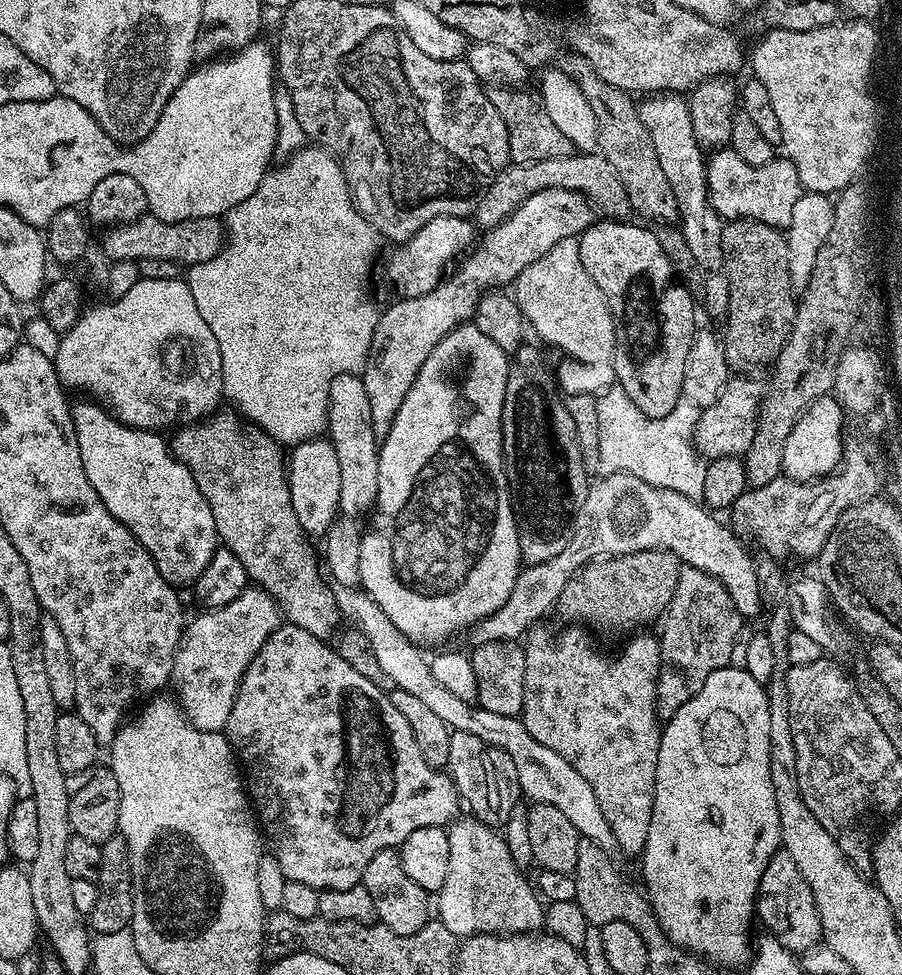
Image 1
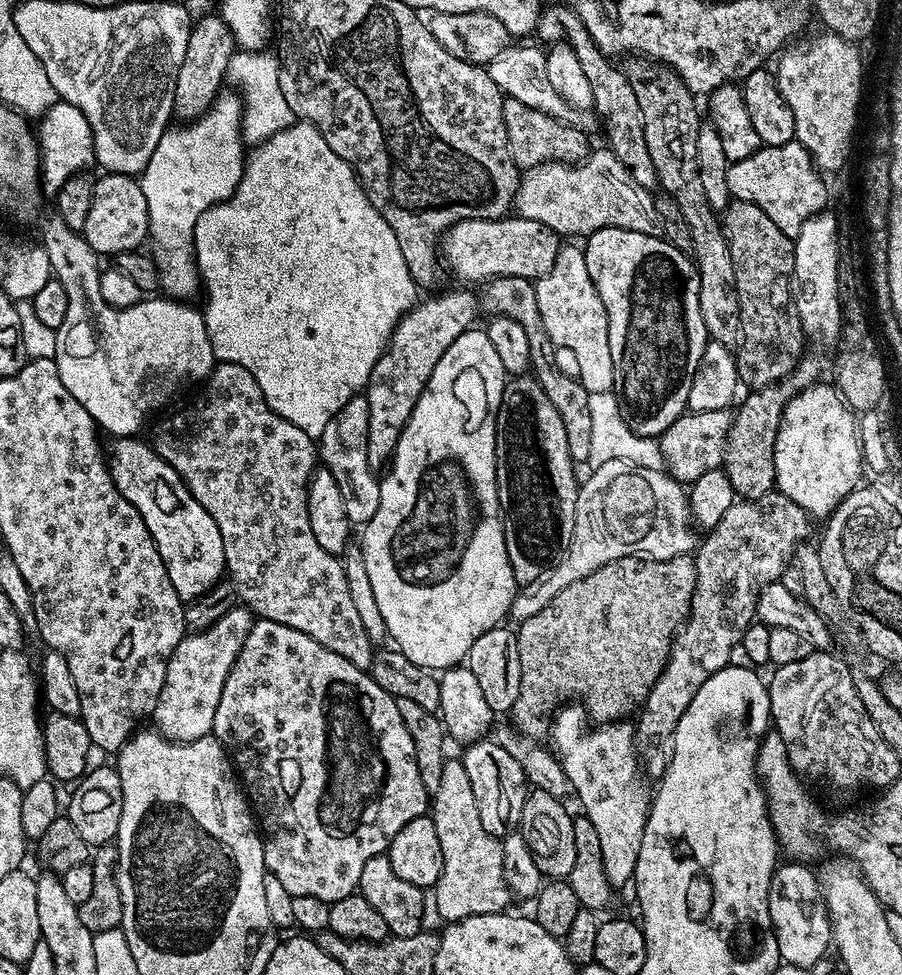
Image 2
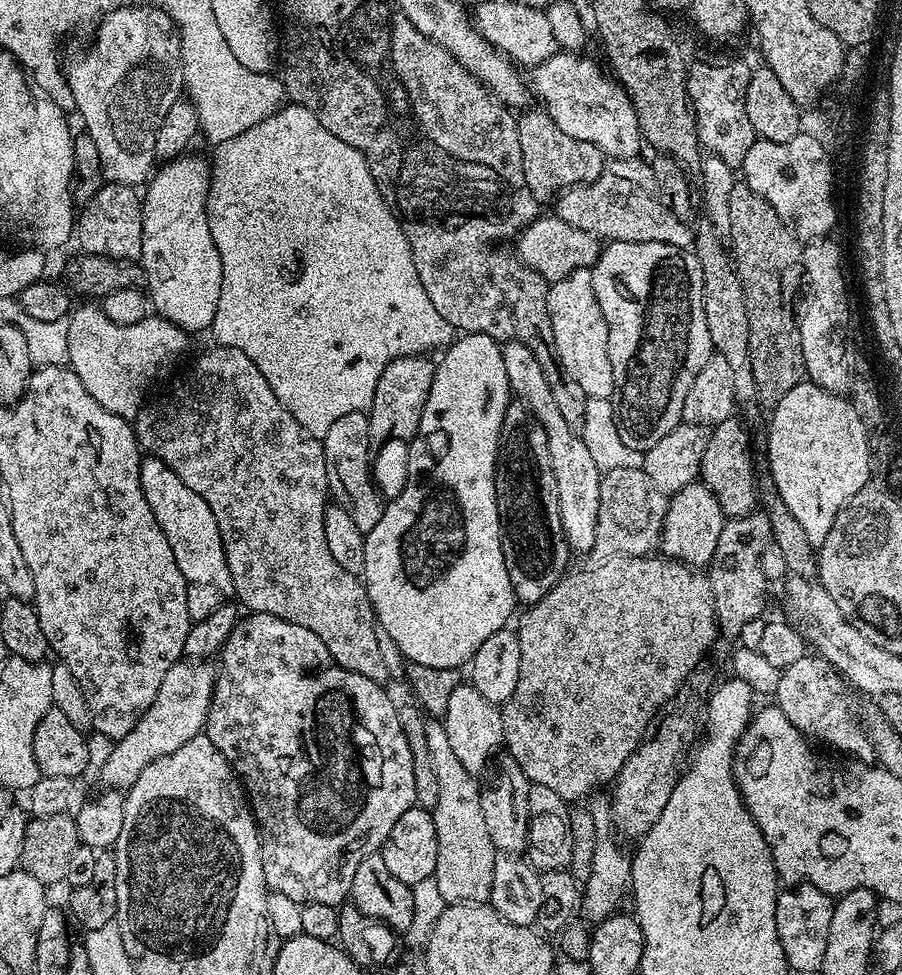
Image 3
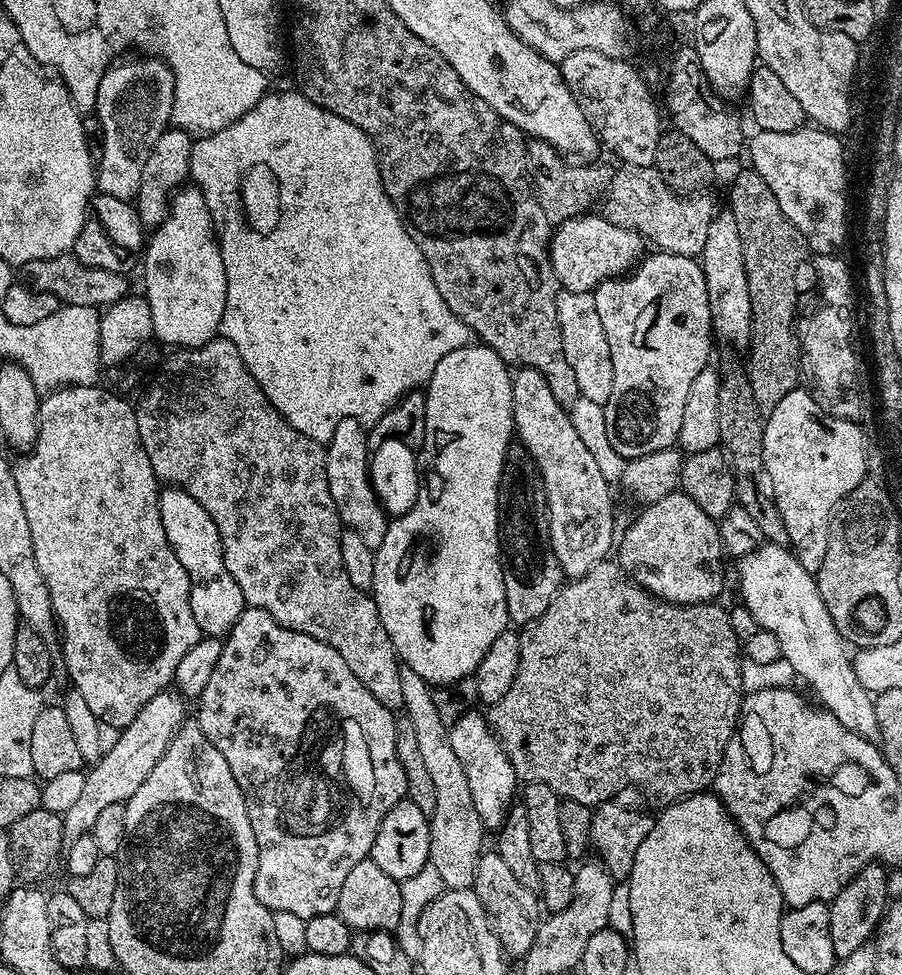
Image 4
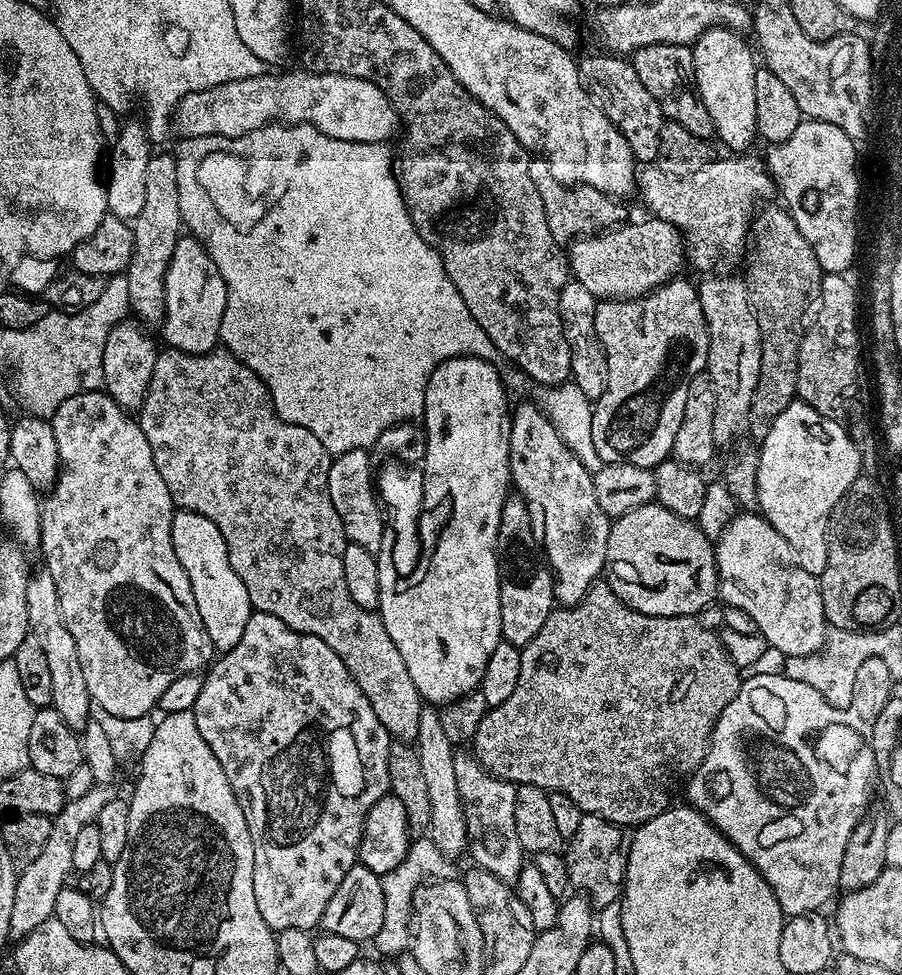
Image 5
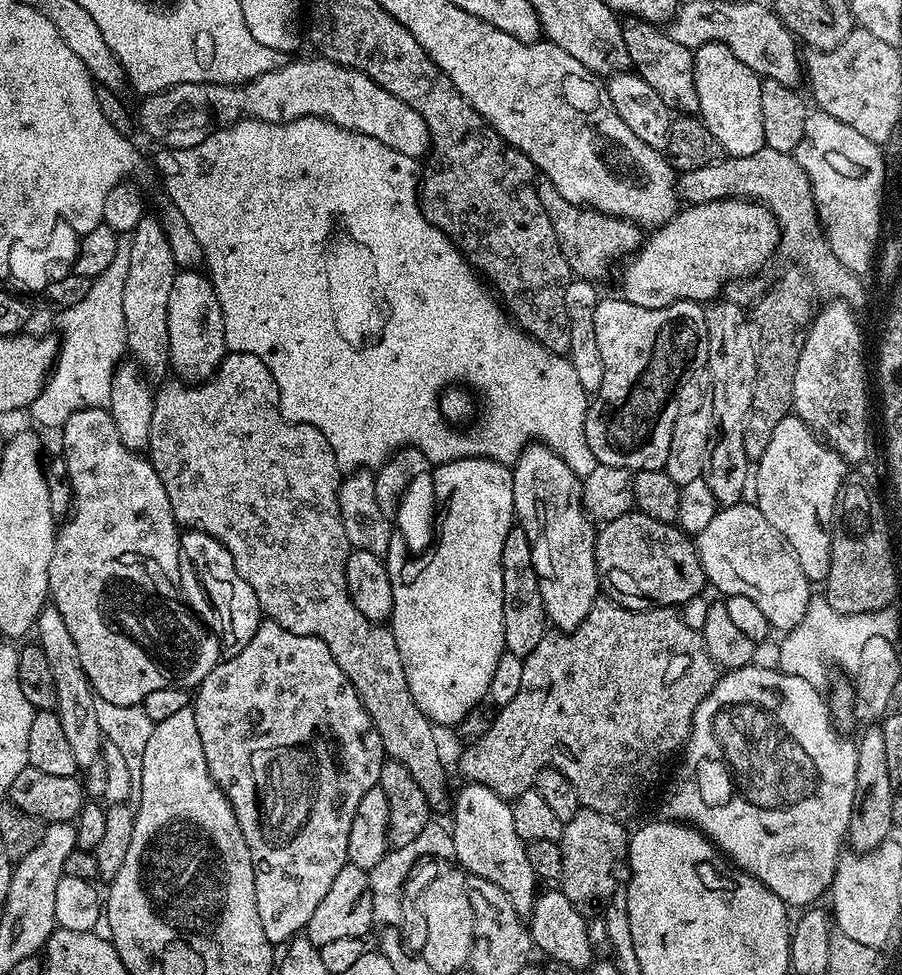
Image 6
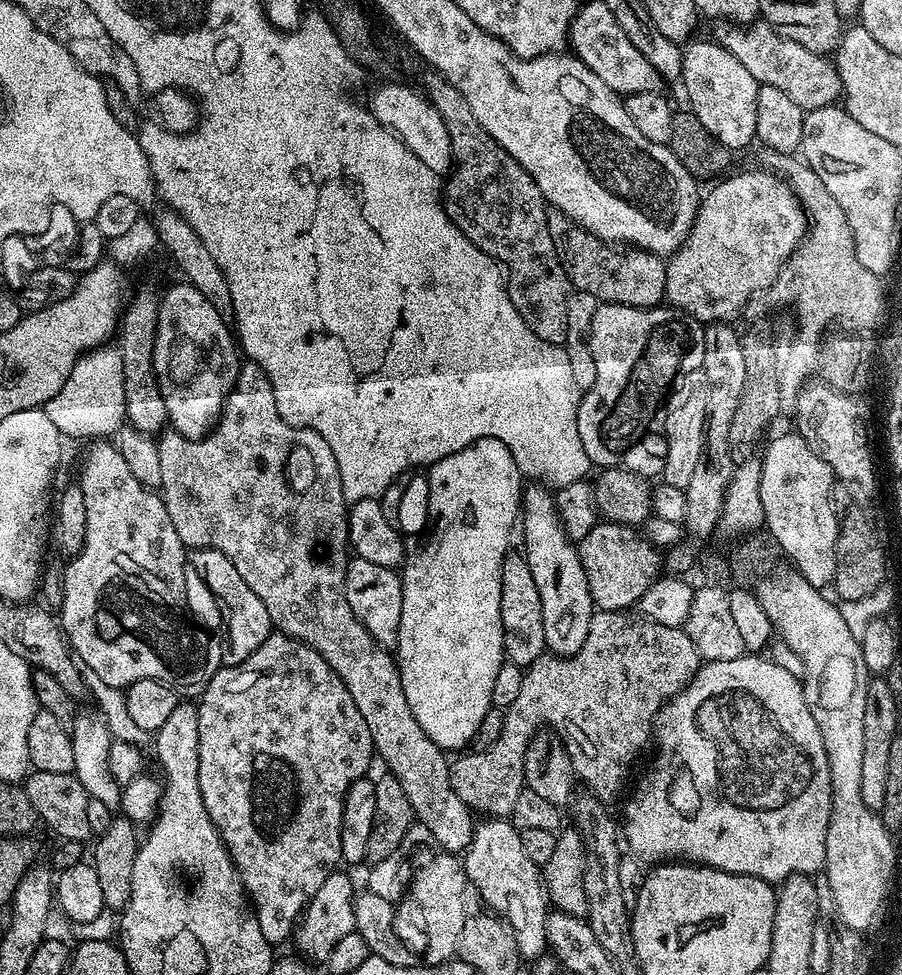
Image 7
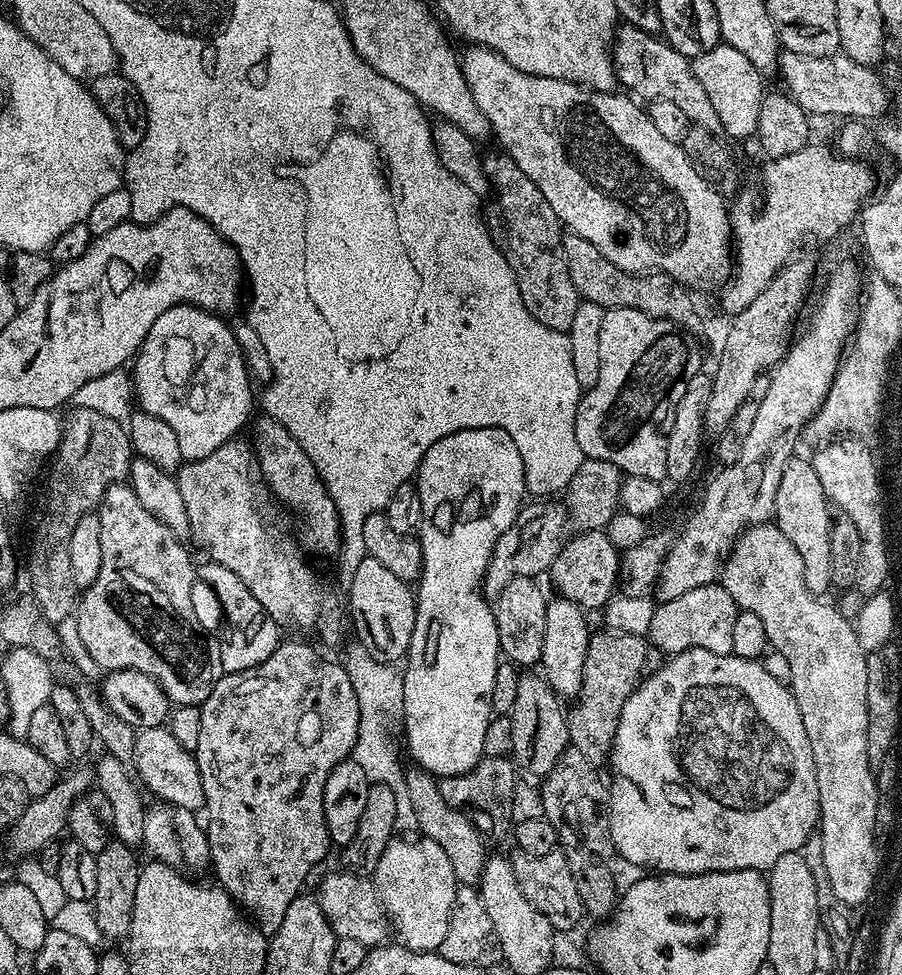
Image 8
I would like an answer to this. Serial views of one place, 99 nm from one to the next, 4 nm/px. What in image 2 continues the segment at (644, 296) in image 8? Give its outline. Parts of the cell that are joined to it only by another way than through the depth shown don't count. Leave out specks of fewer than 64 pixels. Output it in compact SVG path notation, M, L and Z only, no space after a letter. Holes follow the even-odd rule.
M512 99L504 101L504 121L506 122L506 138L508 149L514 158L516 167L521 170L536 168L539 164L578 164L590 154L588 136L580 128L563 120L542 113L523 102Z

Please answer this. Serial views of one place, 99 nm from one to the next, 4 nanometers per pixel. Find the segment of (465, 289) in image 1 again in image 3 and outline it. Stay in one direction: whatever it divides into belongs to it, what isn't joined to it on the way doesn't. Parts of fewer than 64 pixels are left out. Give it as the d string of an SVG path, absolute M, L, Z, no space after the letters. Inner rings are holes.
M427 355L403 356L386 370L382 370L382 378L378 378L378 386L374 390L371 408L367 409L368 429L370 430L370 446L373 450L382 447L391 439L402 439L410 442L418 434L418 426L422 422L422 410L426 410L426 402L430 398L430 386L434 382L436 364Z

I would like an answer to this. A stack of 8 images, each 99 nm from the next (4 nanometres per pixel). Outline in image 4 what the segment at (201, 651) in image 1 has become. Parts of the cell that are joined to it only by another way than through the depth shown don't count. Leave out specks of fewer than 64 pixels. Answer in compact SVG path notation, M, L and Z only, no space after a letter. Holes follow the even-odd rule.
M175 690L159 692L154 694L154 698L150 698L150 702L146 702L146 706L142 706L142 710L138 710L138 718L134 718L130 726L120 729L118 742L110 750L103 752L100 760L87 769L82 794L76 799L74 806L70 806L70 810L62 813L65 845L82 838L82 834L91 832L103 808L124 804L132 797L134 790L138 790L138 786L146 782L150 770L154 770L162 754L166 754L177 728L184 727L186 723L184 707L186 701L179 692Z

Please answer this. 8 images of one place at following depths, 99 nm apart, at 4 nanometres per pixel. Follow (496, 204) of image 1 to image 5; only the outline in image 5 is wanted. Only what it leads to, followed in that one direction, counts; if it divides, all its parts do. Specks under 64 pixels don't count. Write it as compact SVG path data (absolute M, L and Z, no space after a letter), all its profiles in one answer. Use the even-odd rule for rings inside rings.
M732 154L729 160L713 158L709 164L694 170L689 176L668 176L655 166L644 166L638 172L638 196L644 199L644 204L649 208L651 215L657 220L670 222L683 234L684 250L686 260L689 265L700 271L700 274L713 273L717 268L718 260L715 255L716 247L720 244L720 239L728 232L728 224L736 220L736 211L739 208L748 208L759 196L768 196L774 192L774 181L768 173L768 165L763 159L752 154Z

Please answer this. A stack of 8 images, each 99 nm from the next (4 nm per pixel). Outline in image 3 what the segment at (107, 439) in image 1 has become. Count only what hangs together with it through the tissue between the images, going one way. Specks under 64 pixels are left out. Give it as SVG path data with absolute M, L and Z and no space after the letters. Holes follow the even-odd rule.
M141 459L140 486L146 502L150 502L150 510L154 510L154 518L162 534L166 534L166 542L170 542L170 550L174 550L174 562L178 570L182 570L182 578L188 587L186 606L189 621L206 618L206 614L212 614L234 596L218 522L214 522L210 506L206 506L206 502L202 502L202 498L198 498L198 494L194 494L194 490L190 490L174 470L170 470L170 466L158 459Z

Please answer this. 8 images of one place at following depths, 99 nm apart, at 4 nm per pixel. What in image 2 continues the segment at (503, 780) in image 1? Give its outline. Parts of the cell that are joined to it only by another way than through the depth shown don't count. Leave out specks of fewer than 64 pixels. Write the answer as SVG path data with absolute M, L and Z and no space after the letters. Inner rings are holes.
M485 738L473 741L463 749L460 759L466 767L466 776L477 799L478 818L482 828L496 839L503 839L519 829L522 808L528 793L524 771L496 741Z

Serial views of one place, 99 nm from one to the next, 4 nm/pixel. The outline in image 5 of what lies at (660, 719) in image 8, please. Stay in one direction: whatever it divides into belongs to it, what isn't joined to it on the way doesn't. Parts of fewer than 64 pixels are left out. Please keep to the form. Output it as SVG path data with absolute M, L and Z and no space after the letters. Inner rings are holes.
M779 671L759 672L752 674L757 676L752 676L749 680L747 677L741 683L738 694L734 694L726 710L722 710L712 731L712 741L708 743L706 758L700 763L696 773L686 781L687 803L697 808L760 871L762 878L766 878L770 890L774 890L778 906L782 906L785 917L801 916L823 909L823 904L832 895L837 895L842 874L842 854L846 854L846 844L850 842L850 836L869 811L868 799L872 796L872 784L874 788L874 777L878 772L876 752L868 752L868 724L872 724L872 716L868 716L868 712L872 712L872 708L860 708L860 704L856 704L856 712L836 709L818 690L814 690L813 686L808 686L805 682L795 681Z

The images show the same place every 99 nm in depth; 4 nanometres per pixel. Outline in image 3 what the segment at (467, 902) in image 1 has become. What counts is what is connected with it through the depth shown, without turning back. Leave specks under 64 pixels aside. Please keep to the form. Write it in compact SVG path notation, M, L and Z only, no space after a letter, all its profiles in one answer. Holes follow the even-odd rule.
M426 719L426 746L430 750L434 774L438 777L438 806L434 806L430 811L434 818L434 830L438 834L435 877L439 893L447 905L487 901L494 858L498 851L486 828L480 801L481 781L472 776L466 766L462 766L462 761L450 747L450 737L446 735L444 725L439 719Z

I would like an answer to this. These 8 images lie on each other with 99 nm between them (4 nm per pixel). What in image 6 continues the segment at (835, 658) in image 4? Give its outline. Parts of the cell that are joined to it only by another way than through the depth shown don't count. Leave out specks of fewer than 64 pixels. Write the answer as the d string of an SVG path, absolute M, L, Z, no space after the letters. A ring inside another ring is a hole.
M743 500L739 504L721 507L710 520L708 526L698 535L694 543L702 562L705 579L725 597L746 597L757 603L773 629L787 632L803 620L812 595L812 582L806 578L802 568L798 566L795 555L787 548L784 540L770 526L766 516L755 503Z

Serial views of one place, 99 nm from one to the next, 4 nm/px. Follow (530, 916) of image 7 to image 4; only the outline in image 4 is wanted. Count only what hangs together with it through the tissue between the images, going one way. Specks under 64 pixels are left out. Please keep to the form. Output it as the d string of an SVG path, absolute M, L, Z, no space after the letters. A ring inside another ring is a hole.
M468 710L449 727L450 747L462 762L462 770L466 770L466 778L470 782L470 794L474 797L474 810L478 810L478 818L482 818L485 829L499 830L514 804L512 795L518 792L518 777L500 739L493 732L491 724L483 715Z

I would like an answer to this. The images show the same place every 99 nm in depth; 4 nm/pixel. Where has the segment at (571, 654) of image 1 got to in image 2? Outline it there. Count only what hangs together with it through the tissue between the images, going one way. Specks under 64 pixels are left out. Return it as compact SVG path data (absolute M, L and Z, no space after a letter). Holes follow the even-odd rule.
M572 702L561 707L552 717L550 725L551 747L555 755L564 766L568 775L568 783L580 795L580 804L583 815L594 822L594 831L602 845L602 866L606 870L606 878L614 886L620 886L633 879L638 866L638 850L642 850L642 834L648 821L650 807L649 781L642 771L640 756L636 753L636 730L627 719L617 720L611 724L592 726L589 732L584 732L586 712L579 703Z

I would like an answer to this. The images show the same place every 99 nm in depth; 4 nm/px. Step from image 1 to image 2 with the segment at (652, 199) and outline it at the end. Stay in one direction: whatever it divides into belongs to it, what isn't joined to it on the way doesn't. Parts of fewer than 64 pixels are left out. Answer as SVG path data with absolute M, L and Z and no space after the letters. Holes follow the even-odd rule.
M563 6L545 7L540 14L540 20L536 24L535 35L541 36L547 42L567 41L577 51L578 62L582 65L582 70L586 74L586 79L590 81L592 91L592 108L600 115L600 120L604 123L604 132L608 135L607 147L630 170L634 182L638 186L652 190L657 187L656 171L654 162L650 162L650 150L646 146L646 134L642 126L642 110L638 110L638 97L634 95L634 86L630 86L627 75L615 68L613 61L598 50L591 34L586 30L586 26L576 16L570 8Z

